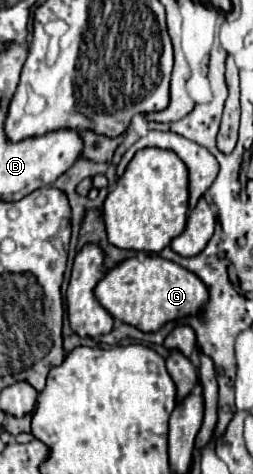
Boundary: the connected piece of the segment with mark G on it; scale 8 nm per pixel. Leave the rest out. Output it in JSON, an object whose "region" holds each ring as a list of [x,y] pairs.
{"region":[[[145,255],[141,259],[125,259],[109,271],[97,283],[95,297],[115,319],[145,333],[153,333],[169,321],[201,315],[203,303],[207,303],[207,287],[203,287],[203,281],[185,267],[179,267],[159,255]]]}

